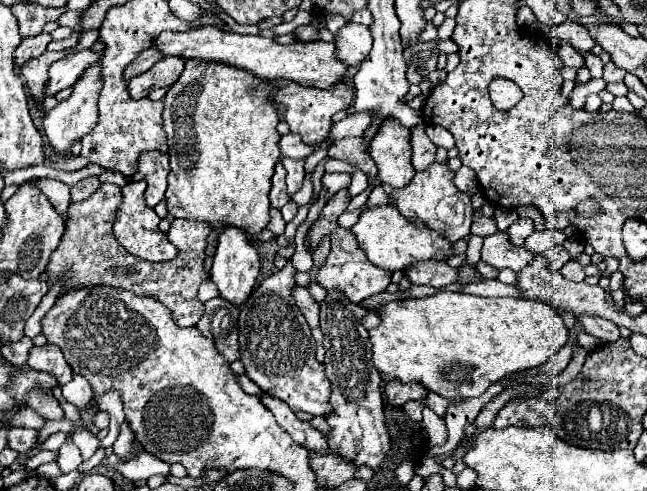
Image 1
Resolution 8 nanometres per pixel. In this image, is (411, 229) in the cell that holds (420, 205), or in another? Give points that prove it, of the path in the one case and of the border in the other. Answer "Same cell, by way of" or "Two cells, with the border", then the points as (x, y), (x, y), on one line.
Two cells, with the border (393, 203), (403, 216), (423, 222), (427, 228), (440, 232), (444, 239), (452, 243)

